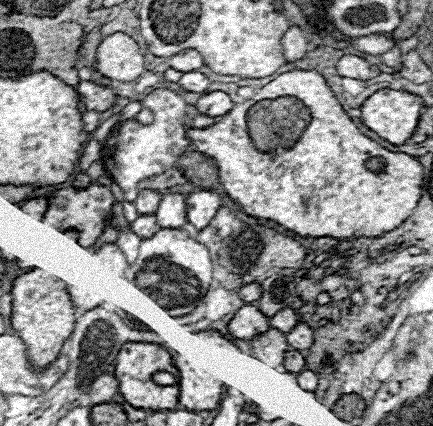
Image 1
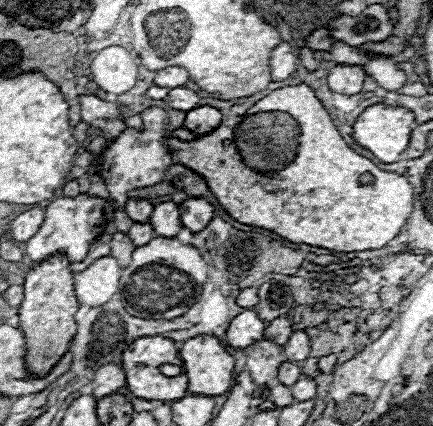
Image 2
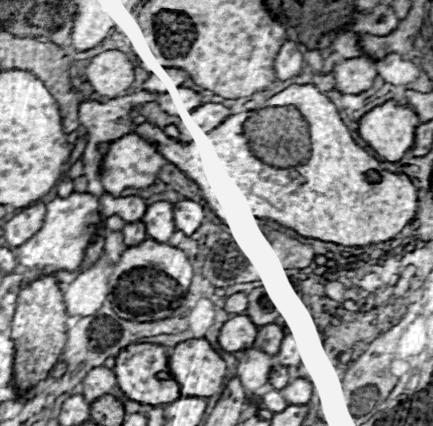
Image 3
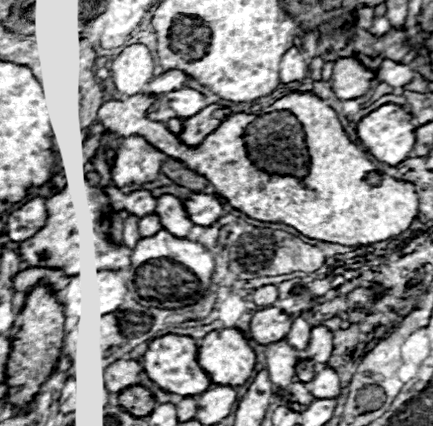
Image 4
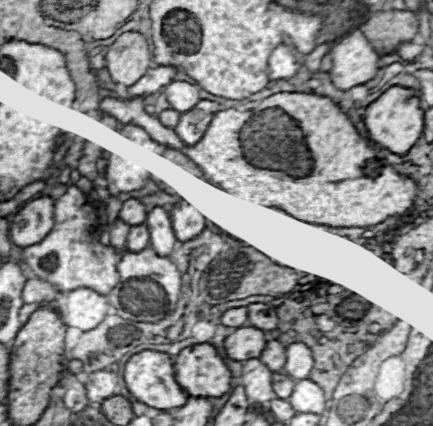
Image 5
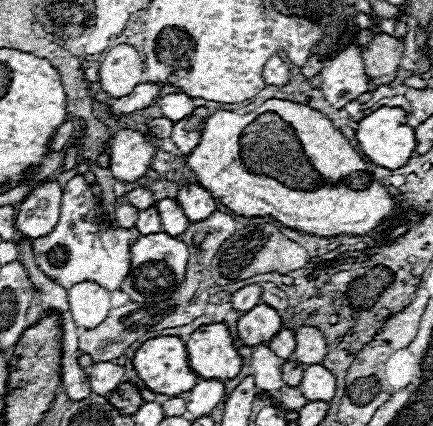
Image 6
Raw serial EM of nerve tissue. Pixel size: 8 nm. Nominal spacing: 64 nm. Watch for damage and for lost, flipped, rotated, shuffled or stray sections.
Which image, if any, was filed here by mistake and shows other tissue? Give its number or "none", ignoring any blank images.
none

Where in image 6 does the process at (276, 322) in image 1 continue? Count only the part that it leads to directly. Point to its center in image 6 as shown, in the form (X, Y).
(283, 344)

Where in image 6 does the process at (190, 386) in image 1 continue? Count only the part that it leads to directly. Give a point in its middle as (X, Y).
(211, 353)

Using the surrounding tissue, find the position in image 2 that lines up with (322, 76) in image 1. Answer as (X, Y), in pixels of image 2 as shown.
(313, 90)

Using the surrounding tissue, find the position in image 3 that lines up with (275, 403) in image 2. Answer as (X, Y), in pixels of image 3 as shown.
(265, 408)

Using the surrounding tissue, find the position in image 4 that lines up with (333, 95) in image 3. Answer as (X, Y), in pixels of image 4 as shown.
(331, 98)

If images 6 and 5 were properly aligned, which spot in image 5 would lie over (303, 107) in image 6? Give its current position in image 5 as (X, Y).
(308, 99)

